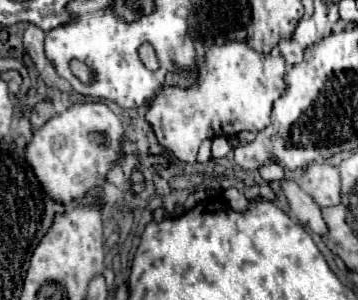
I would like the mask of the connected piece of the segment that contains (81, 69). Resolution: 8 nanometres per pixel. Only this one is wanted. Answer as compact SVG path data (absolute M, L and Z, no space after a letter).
M72 60L70 63L70 68L73 74L79 78L83 83L91 83L92 82L92 71L89 66L87 66L85 63L78 61L78 60Z

